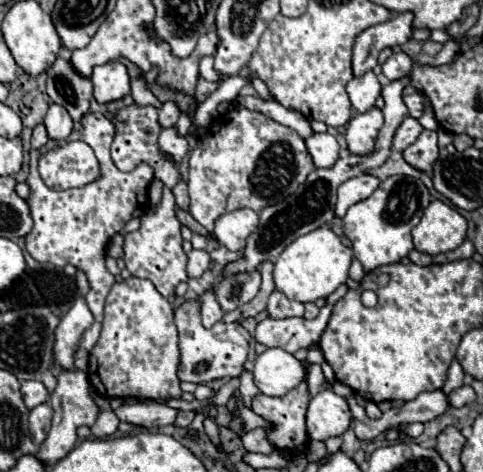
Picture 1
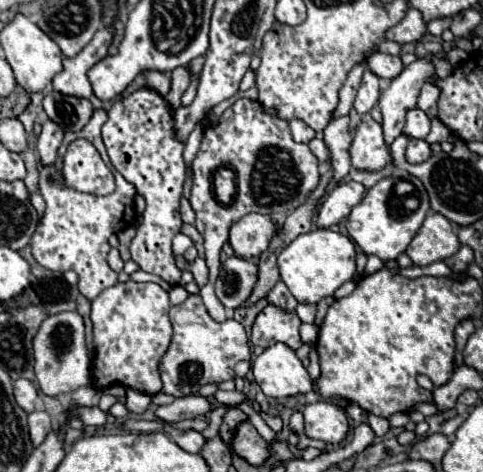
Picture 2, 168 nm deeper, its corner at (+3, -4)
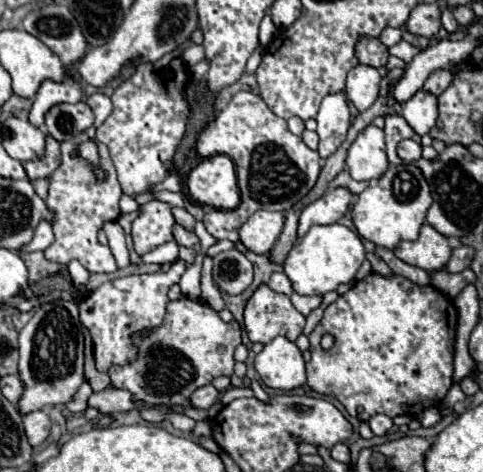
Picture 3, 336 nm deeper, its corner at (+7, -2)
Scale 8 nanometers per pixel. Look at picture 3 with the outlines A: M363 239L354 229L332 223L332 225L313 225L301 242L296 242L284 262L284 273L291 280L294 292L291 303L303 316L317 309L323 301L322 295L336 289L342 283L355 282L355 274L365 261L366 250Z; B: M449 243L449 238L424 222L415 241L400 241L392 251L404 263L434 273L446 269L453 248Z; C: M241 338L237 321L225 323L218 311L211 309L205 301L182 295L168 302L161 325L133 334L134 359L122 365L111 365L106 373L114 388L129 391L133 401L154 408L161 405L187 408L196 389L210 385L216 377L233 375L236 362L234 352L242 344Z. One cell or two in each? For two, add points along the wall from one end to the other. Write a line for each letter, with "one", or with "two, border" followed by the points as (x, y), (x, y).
A: two, border (294, 292), (305, 295), (318, 294), (320, 296)
B: one
C: one

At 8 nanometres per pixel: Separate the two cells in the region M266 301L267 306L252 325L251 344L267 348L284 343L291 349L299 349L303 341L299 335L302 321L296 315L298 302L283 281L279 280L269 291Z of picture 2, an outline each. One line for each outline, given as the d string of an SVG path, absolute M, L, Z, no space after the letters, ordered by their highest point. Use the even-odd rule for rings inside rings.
M280 280L266 295L266 301L268 304L275 305L275 307L286 313L296 312L298 304L295 297L291 295L287 286L285 286L285 283Z
M267 304L252 325L250 342L263 348L272 347L275 343L284 343L291 349L299 349L303 342L299 335L300 325L302 321L296 312L286 313L275 305Z

